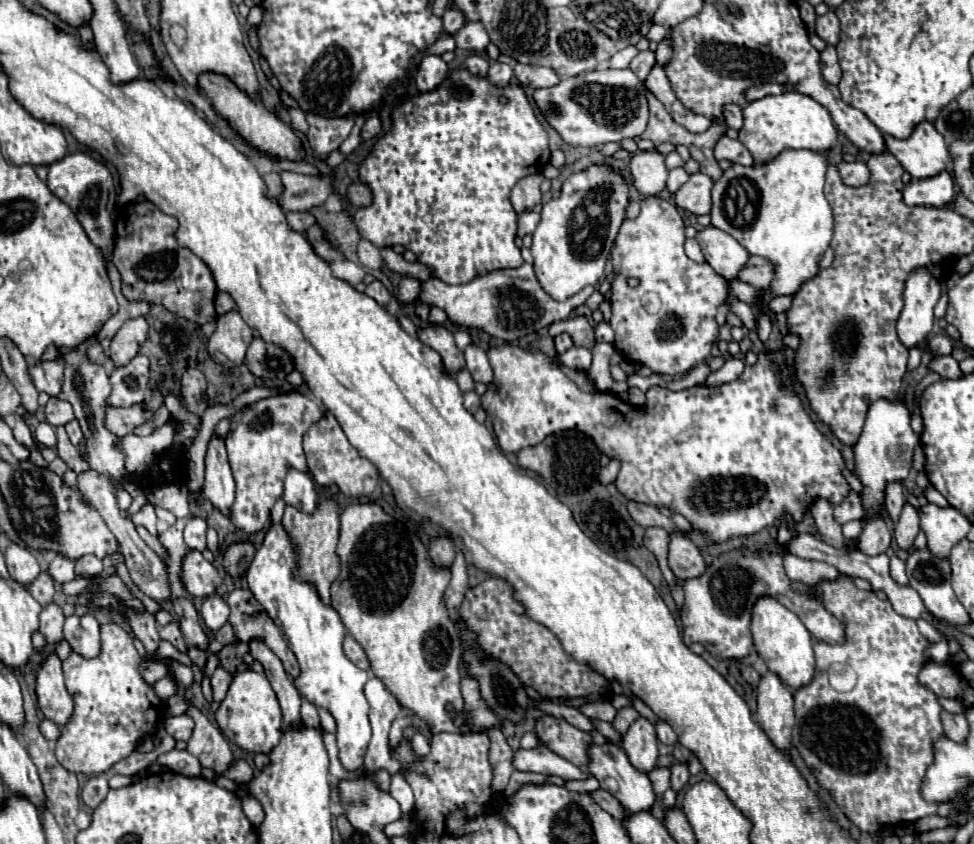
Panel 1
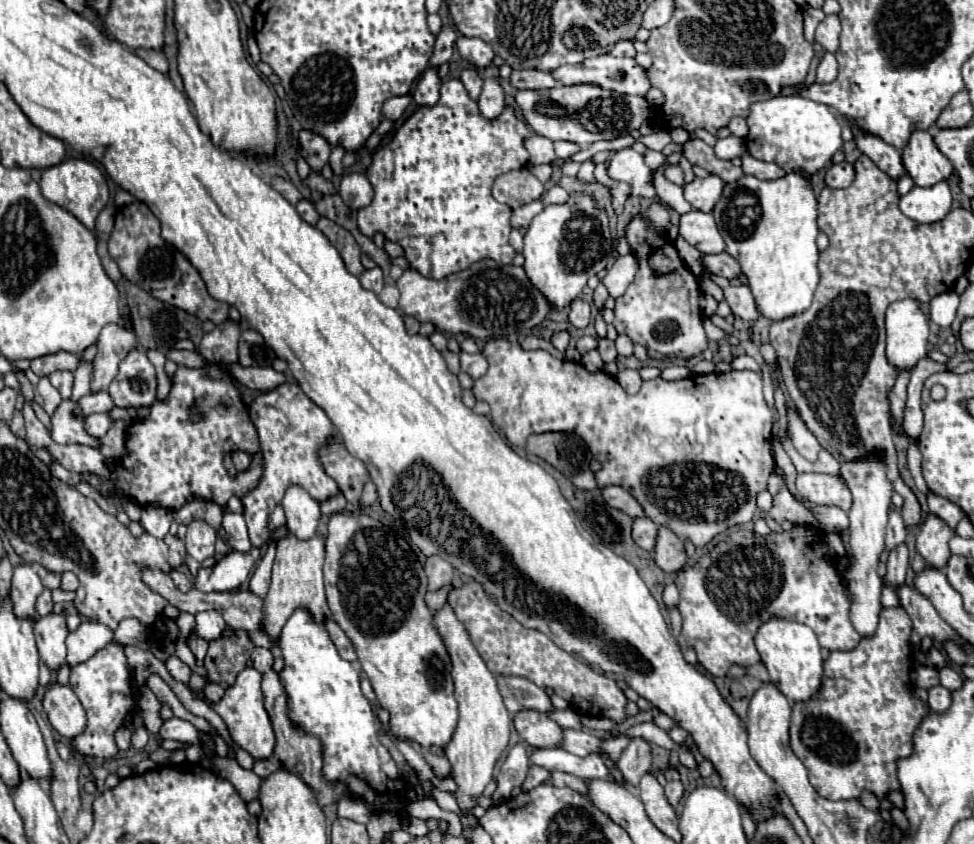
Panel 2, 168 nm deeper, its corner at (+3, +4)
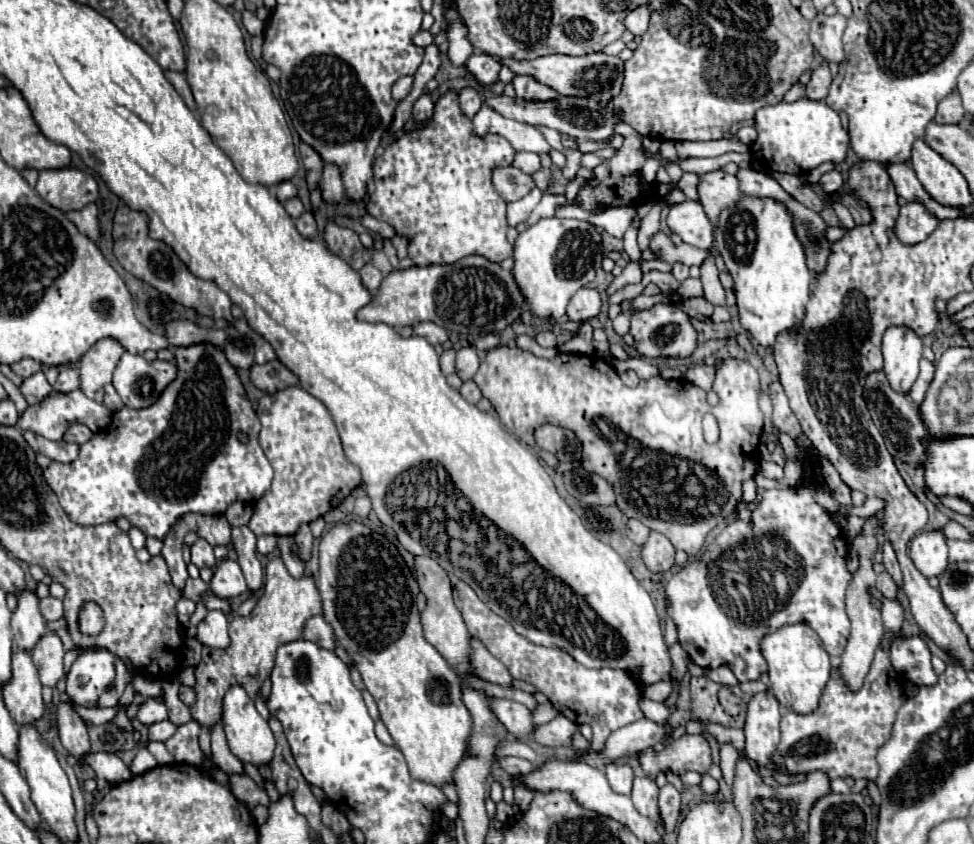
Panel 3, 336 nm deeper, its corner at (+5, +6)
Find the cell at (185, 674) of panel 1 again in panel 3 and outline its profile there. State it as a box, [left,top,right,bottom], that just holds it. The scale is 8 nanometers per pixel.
[222,686,274,764]

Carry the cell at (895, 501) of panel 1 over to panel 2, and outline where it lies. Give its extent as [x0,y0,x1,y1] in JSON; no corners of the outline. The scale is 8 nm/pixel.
[886,510,906,550]

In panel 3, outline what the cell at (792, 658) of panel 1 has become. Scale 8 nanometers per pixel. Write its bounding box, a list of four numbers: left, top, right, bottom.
[762,624,832,714]

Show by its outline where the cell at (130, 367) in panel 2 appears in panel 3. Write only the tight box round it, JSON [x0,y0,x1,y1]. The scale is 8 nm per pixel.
[114,352,176,410]

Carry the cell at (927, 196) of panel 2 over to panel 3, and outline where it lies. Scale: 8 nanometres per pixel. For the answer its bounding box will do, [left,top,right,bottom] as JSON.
[896,202,938,244]

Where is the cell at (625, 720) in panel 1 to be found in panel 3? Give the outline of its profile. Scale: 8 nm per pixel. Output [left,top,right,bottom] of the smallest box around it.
[644,680,672,702]

